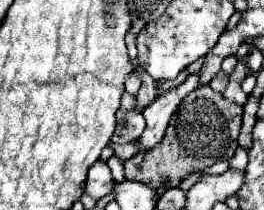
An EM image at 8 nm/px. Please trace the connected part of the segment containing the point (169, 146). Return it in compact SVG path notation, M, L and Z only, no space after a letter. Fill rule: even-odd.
M208 84L188 94L174 112L164 140L148 152L140 152L124 162L124 174L128 180L146 182L152 188L160 188L166 180L168 186L178 186L188 174L202 172L222 158L232 158L238 146L236 138L242 126L242 106L228 102L220 92L214 92Z

